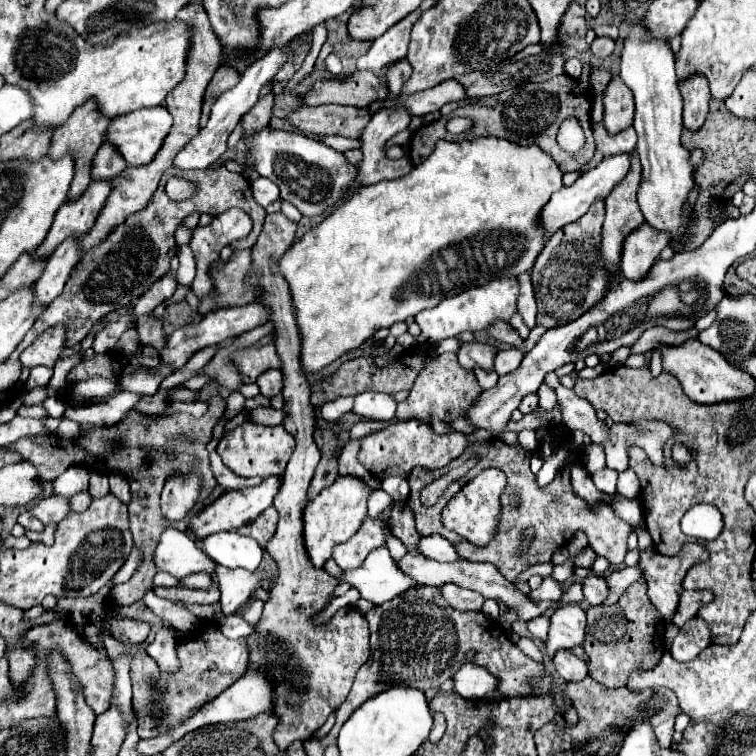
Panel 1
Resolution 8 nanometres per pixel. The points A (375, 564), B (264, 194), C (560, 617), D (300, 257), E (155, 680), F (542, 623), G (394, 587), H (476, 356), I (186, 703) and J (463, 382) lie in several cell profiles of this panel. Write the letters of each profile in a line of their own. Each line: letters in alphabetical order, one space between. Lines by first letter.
A G
B
C
D
E I
F
H
J

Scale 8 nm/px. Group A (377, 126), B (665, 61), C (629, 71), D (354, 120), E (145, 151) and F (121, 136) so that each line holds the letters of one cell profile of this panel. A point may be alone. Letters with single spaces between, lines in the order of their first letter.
A
B C
D
E F

